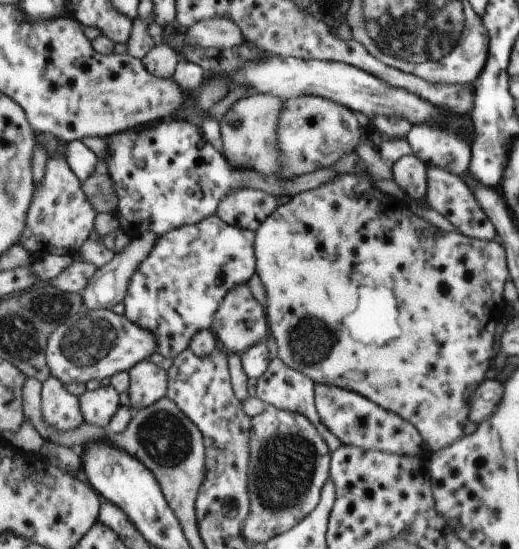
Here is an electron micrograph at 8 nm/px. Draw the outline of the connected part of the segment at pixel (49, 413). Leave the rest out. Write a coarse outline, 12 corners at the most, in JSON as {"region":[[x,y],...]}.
{"region":[[54,375],[44,383],[44,417],[70,431],[86,423],[80,396]]}

